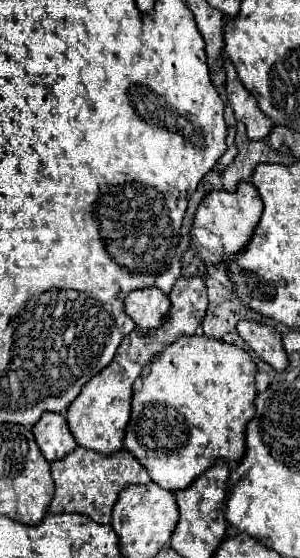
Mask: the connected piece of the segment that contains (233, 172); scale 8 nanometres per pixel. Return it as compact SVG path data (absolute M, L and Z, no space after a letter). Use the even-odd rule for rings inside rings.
M237 123L235 143L239 147L239 155L223 173L225 191L237 191L237 185L241 181L249 181L259 163L281 163L279 153L273 151L265 141L249 139L241 123Z

